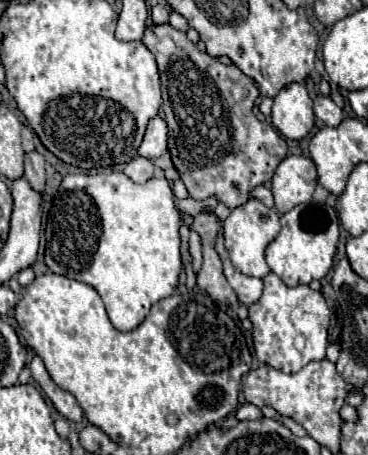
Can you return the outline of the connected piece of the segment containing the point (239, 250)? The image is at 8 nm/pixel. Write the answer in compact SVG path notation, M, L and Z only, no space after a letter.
M247 200L243 206L231 210L231 216L223 222L223 236L225 236L225 248L229 252L229 258L233 266L247 276L265 278L271 270L265 262L265 248L267 244L279 234L279 214L273 208L267 208L259 200Z

